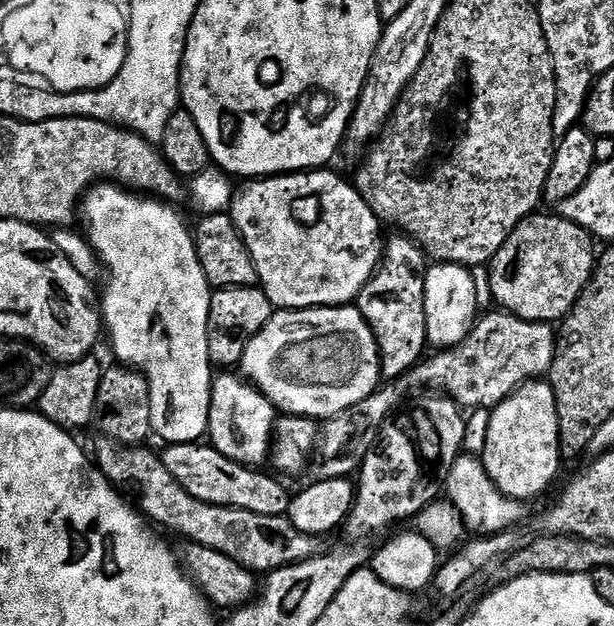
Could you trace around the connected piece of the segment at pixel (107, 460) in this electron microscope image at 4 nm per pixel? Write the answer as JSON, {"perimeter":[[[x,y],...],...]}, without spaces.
{"perimeter":[[[100,433],[92,434],[83,439],[83,446],[97,470],[102,471],[118,491],[128,496],[148,520],[182,535],[185,541],[215,549],[254,573],[270,573],[318,554],[318,540],[312,535],[299,533],[285,515],[263,517],[234,507],[207,505],[191,497],[176,483],[156,450],[148,451],[145,445],[122,445]]]}

